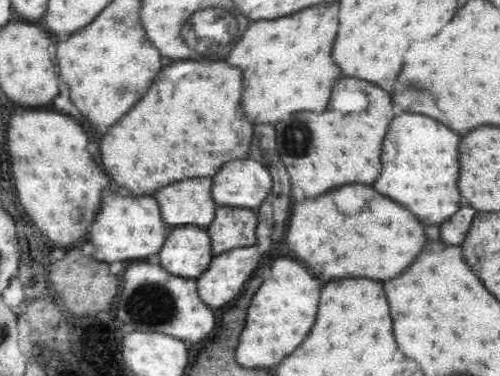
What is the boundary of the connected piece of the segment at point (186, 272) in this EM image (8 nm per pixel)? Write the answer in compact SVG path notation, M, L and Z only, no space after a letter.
M183 225L171 229L159 252L159 264L175 276L197 280L210 266L213 256L213 245L206 229Z

